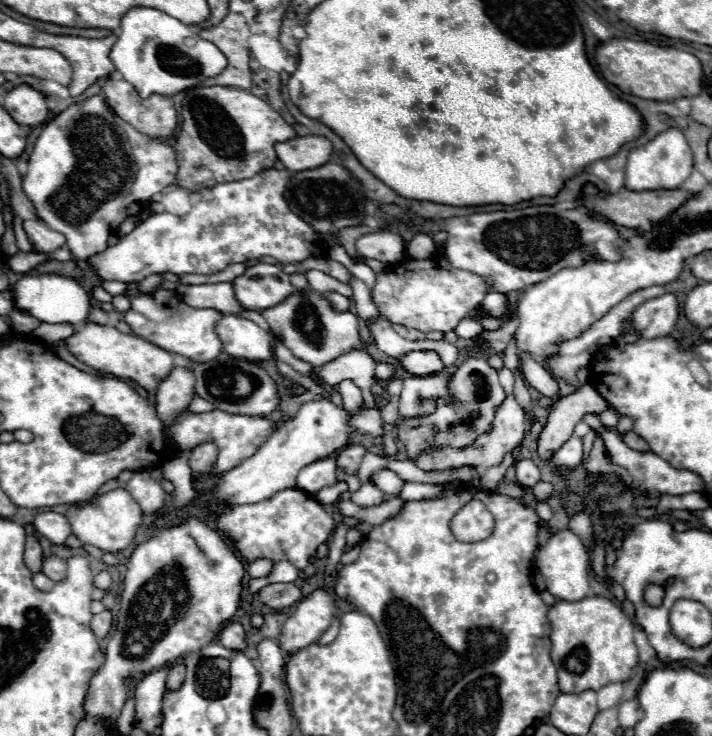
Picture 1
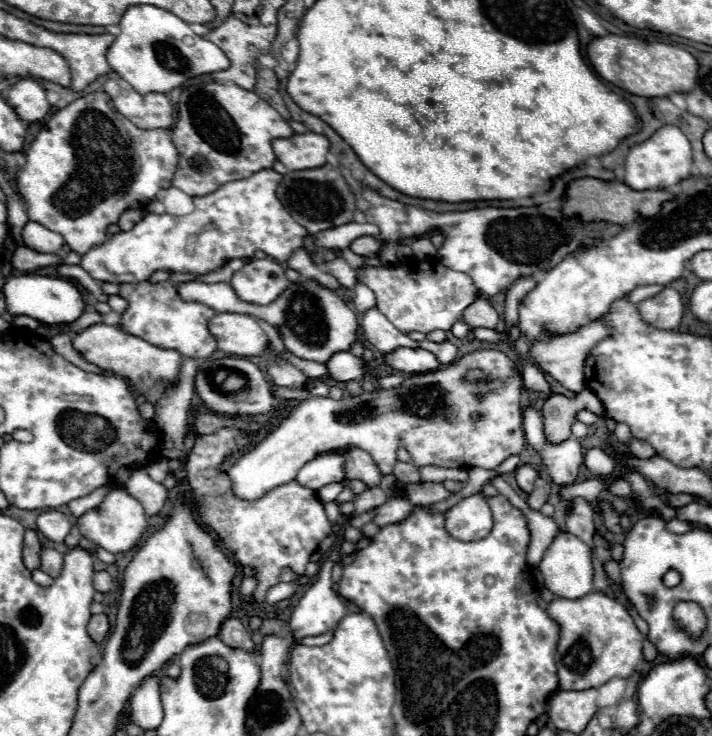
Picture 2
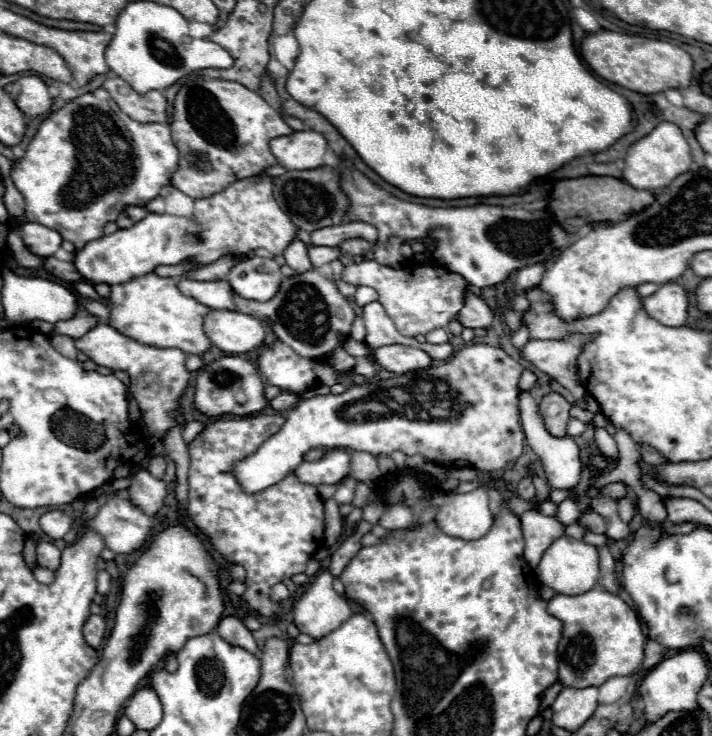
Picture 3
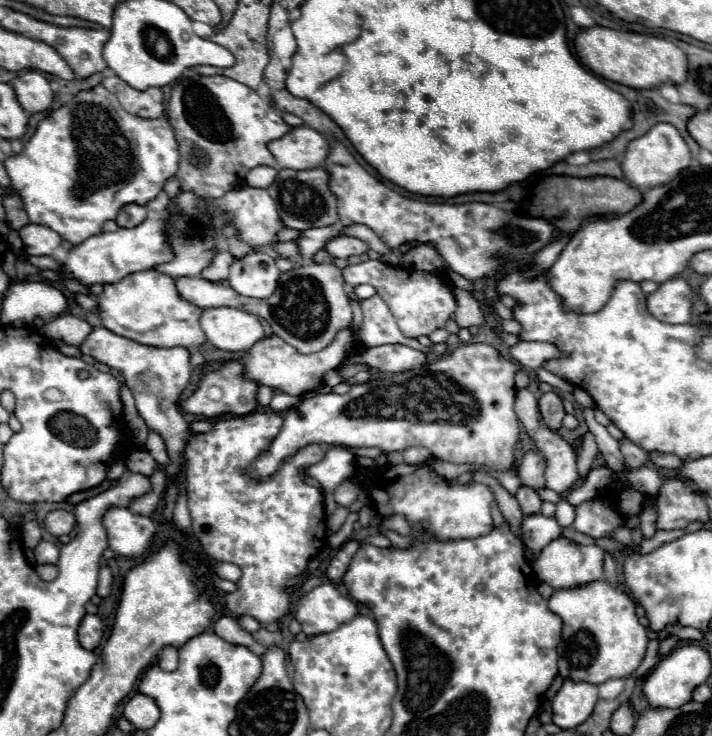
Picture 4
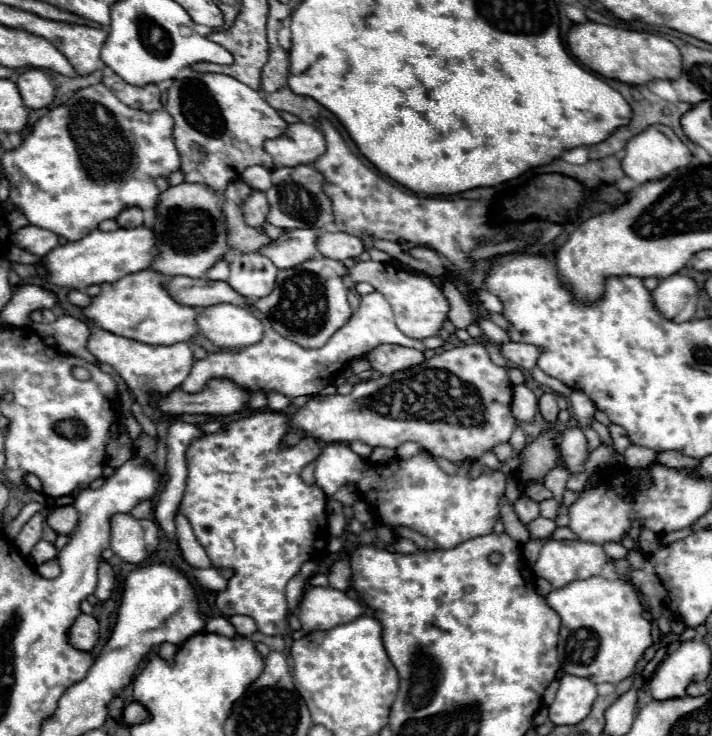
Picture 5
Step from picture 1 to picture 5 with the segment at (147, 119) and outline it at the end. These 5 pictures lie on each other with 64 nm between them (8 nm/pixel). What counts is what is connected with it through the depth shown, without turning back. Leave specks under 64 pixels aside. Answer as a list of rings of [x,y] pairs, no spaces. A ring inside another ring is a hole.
[[[112,74],[108,78],[102,80],[102,84],[106,88],[110,88],[126,106],[136,108],[136,110],[144,110],[144,112],[156,112],[162,108],[160,102],[160,90],[154,84],[148,86],[130,86],[128,82],[124,82],[118,74]]]

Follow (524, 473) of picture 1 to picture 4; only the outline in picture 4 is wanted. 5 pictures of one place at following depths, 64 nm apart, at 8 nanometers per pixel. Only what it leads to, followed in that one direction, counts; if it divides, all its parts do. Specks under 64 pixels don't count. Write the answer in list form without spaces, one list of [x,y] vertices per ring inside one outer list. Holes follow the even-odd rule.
[[[522,484],[516,492],[516,500],[520,502],[522,506],[522,512],[524,514],[538,514],[540,512],[540,506],[542,506],[542,500],[538,496],[538,492],[526,484]]]

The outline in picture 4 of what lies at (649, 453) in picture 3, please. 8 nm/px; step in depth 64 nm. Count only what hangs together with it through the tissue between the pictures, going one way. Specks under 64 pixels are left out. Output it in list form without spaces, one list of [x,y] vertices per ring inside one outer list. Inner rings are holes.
[[[650,452],[648,454],[648,460],[656,466],[656,468],[664,468],[664,470],[676,470],[682,460],[678,456],[672,456],[672,454],[660,454],[660,452]]]

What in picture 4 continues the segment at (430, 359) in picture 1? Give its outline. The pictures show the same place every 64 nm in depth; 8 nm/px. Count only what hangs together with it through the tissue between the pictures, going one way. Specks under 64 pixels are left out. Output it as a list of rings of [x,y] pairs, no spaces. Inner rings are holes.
[[[386,344],[376,348],[366,348],[360,356],[360,362],[380,370],[380,372],[406,372],[412,368],[420,368],[426,364],[426,354],[400,344]]]

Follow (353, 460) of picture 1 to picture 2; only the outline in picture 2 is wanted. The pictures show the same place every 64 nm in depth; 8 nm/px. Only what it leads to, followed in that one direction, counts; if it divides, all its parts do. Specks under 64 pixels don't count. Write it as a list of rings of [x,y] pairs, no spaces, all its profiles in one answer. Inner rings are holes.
[[[350,448],[344,452],[344,472],[346,472],[346,480],[358,478],[368,486],[378,486],[382,478],[374,460],[368,456],[368,452],[360,448]]]

